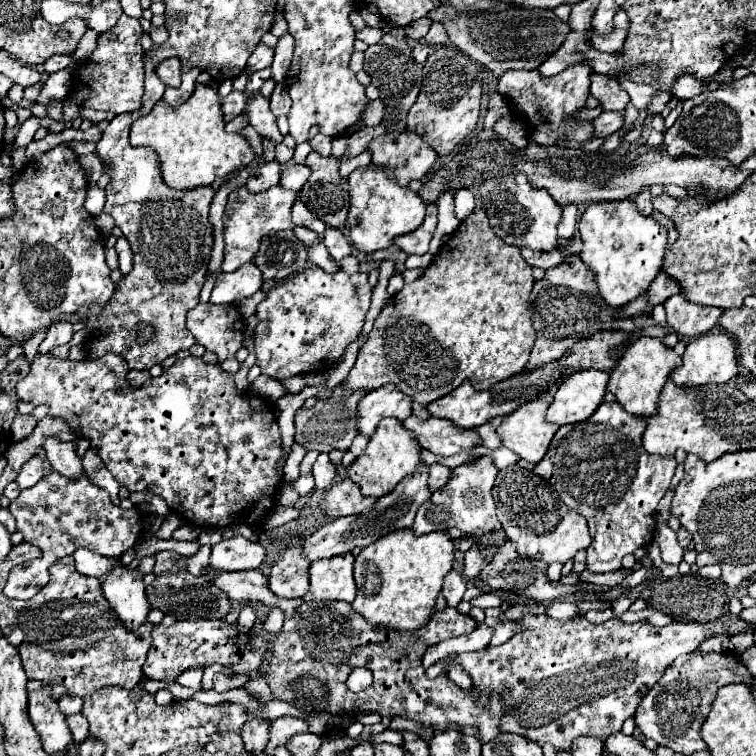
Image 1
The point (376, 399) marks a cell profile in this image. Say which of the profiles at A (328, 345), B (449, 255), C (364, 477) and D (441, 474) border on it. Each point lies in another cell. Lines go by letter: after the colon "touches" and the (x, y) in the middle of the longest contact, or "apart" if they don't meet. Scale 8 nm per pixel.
A: apart
B: touches (395, 387)
C: touches (386, 418)
D: apart

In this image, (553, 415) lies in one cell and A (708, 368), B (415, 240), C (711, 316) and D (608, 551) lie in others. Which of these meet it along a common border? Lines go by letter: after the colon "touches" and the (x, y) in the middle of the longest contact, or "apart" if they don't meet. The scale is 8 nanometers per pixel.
A: apart
B: apart
C: apart
D: touches (584, 419)

